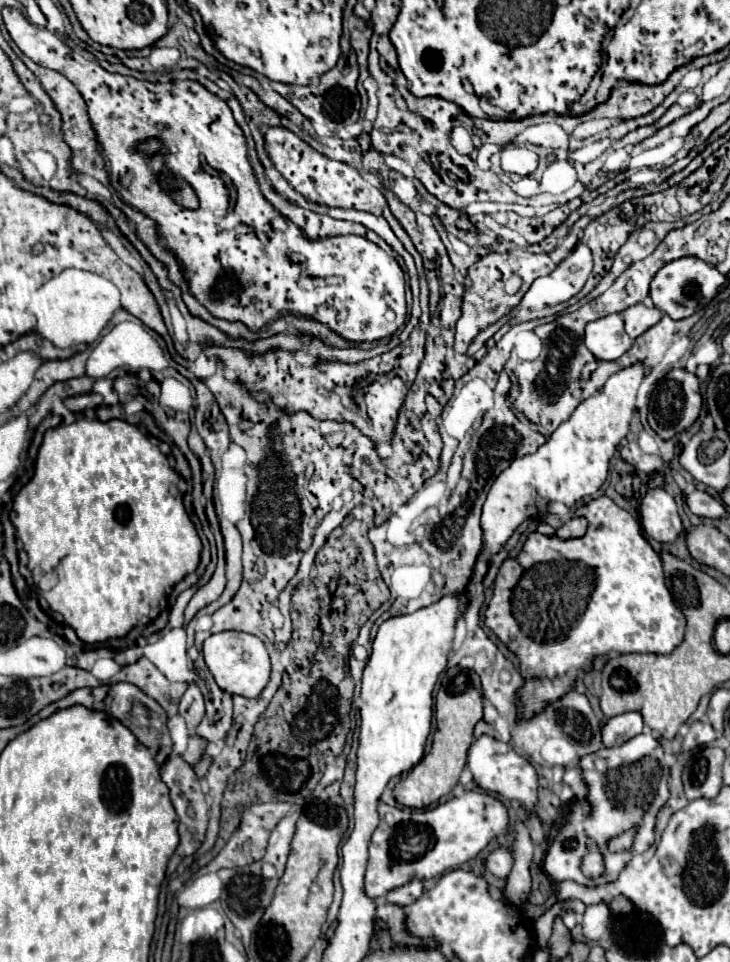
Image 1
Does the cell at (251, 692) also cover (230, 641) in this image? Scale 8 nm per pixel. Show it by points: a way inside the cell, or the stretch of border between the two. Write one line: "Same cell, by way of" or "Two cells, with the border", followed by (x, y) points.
Same cell, by way of (226, 671)

